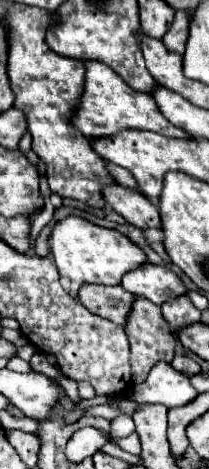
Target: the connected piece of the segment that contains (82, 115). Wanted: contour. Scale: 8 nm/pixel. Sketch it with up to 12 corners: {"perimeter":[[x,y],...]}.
{"perimeter":[[84,62],[74,126],[90,140],[130,128],[192,138],[102,62]]}

